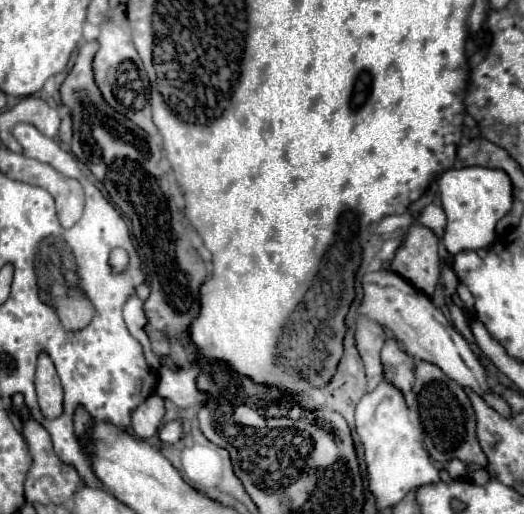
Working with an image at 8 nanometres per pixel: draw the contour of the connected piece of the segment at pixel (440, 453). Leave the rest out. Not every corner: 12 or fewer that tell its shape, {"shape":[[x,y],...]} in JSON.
{"shape":[[416,362],[424,446],[438,462],[488,466],[464,388]]}

